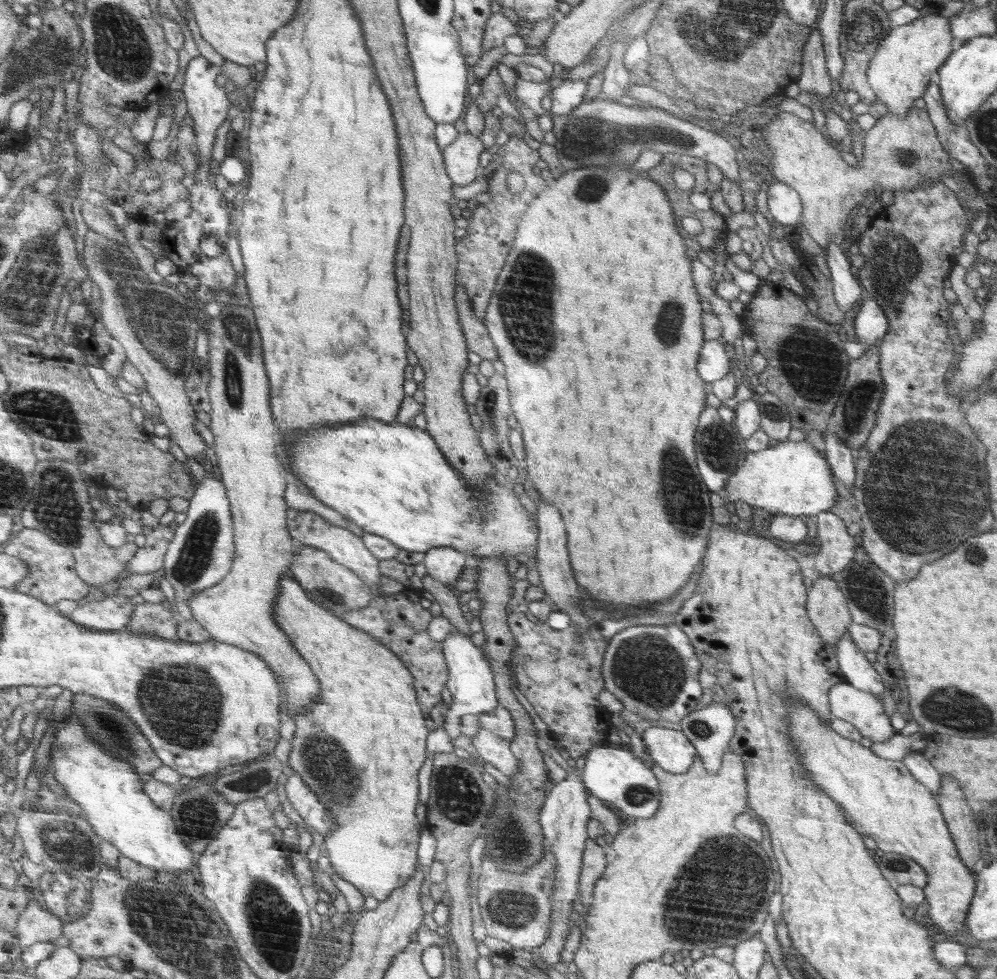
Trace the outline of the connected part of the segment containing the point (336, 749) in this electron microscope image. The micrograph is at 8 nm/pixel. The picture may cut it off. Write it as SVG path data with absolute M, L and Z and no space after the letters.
M290 575L284 576L280 582L282 594L278 596L276 621L288 633L289 640L296 645L301 656L305 660L310 660L309 667L314 668L313 672L318 672L318 680L322 680L322 688L326 688L326 692L322 692L322 704L318 704L318 708L310 708L310 712L302 711L302 716L296 715L294 718L296 733L291 740L292 750L289 753L287 764L292 768L294 774L301 777L309 785L309 788L317 793L322 803L328 807L329 812L332 812L332 815L336 817L337 830L324 837L324 848L326 848L328 860L332 864L331 872L353 884L365 897L372 896L381 903L388 899L392 892L404 887L410 878L417 874L418 864L422 864L422 860L418 860L418 848L422 848L422 830L427 829L422 813L424 809L422 804L422 768L426 768L426 760L430 760L425 745L428 742L428 736L430 736L430 718L427 718L422 712L422 707L418 708L413 674L400 662L400 657L392 649L386 648L380 640L377 640L377 637L370 636L364 629L356 628L348 621L344 621L335 613L330 612L329 609L316 604L302 589L300 582Z

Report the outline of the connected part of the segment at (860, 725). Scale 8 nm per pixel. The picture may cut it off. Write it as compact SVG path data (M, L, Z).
M848 682L837 684L829 692L830 710L834 718L853 724L858 737L872 742L886 742L894 737L890 719L884 713L882 698L854 688Z

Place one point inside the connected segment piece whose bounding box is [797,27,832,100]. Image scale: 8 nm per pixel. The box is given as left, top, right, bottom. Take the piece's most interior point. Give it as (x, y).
(814, 78)

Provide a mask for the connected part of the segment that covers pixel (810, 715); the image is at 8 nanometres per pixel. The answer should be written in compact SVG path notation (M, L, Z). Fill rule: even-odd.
M802 700L791 701L788 732L801 756L803 768L816 784L822 786L822 790L828 796L834 796L834 800L838 800L838 804L844 806L846 816L850 816L850 824L854 824L858 832L873 838L884 853L904 854L925 870L927 883L923 893L930 906L929 916L936 935L950 939L964 935L966 915L976 890L977 878L971 868L967 867L959 857L933 792L917 781L904 761L880 758L870 747L860 745L858 739L850 740L842 737L828 721L821 720L808 704L801 702Z

